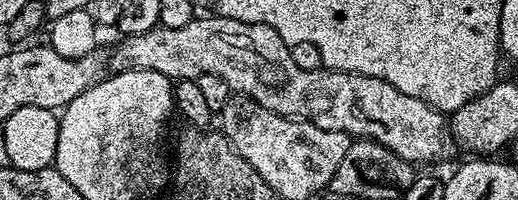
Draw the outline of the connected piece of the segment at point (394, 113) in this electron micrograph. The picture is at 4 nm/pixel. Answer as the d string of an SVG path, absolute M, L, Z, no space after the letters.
M197 16L190 20L190 24L185 24L182 28L166 28L158 25L150 32L146 32L142 36L124 36L119 40L120 46L116 46L112 50L112 58L110 54L110 66L113 71L122 70L153 70L154 72L162 72L167 78L173 80L183 80L185 78L197 78L203 74L210 76L222 76L222 80L226 80L226 84L237 94L245 94L246 97L252 98L258 104L262 104L262 108L270 108L270 112L281 114L287 118L296 118L300 122L309 122L318 128L326 128L330 132L342 132L351 136L353 139L369 138L371 142L380 142L386 148L390 148L398 156L402 156L402 160L413 164L419 162L436 162L439 158L447 156L451 150L454 150L454 139L450 133L450 122L441 111L435 110L430 104L426 104L422 100L418 100L414 96L406 96L406 92L398 92L398 88L394 88L394 84L386 84L386 80L378 80L374 76L362 76L361 74L347 74L341 70L329 70L321 68L319 70L307 70L302 68L294 61L292 55L292 47L285 44L282 36L278 36L278 32L274 32L274 28L270 28L266 24L250 24L242 20L230 20L219 16L211 16L212 18L204 18L208 16Z

